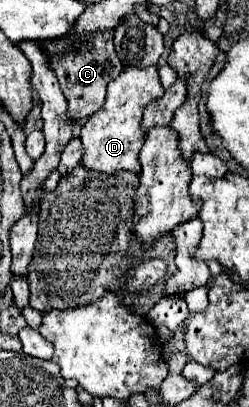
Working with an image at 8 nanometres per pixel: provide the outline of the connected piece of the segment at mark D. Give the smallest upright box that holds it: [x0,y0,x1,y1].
[79,67,163,175]

